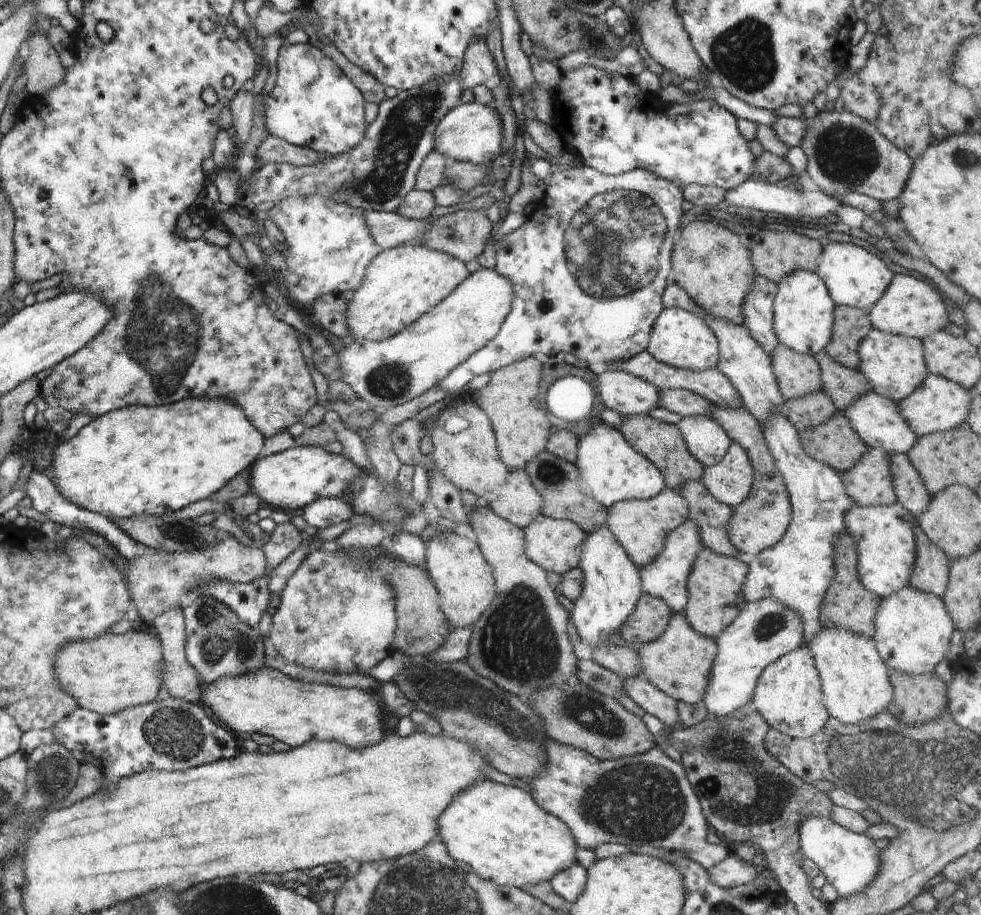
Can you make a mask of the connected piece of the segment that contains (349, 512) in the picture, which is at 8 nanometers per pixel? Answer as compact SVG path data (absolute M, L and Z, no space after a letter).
M322 497L314 500L303 508L302 516L304 520L314 526L317 530L337 525L349 520L354 515L352 504L344 497Z

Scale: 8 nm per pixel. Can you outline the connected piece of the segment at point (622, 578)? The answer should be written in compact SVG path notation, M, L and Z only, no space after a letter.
M608 526L596 528L594 532L586 534L578 568L582 570L582 590L573 602L574 608L569 613L569 619L576 626L582 643L595 649L594 644L609 642L608 636L620 630L630 612L634 612L638 598L643 593L640 571Z

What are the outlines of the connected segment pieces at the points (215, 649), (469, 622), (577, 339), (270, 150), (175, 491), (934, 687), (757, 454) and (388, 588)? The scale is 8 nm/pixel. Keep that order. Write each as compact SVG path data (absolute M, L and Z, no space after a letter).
M199 595L190 606L183 608L182 612L185 622L184 632L186 632L186 640L184 640L186 660L195 668L202 684L212 684L222 676L242 676L265 667L264 647L258 628L244 624L240 617L222 602L214 600L211 596Z
M438 532L436 536L428 536L427 538L428 541L425 545L426 570L438 590L439 609L446 616L451 630L472 627L473 624L476 624L476 620L486 612L486 608L492 604L492 600L496 596L495 575L492 574L492 568L486 562L477 542L466 536L460 536L454 532Z
M586 165L581 168L568 168L568 170L563 170L560 167L557 172L549 176L546 182L548 188L546 188L544 198L536 201L530 207L525 222L503 238L501 236L497 242L494 269L500 276L506 276L510 280L510 284L514 288L514 302L504 324L500 327L500 332L484 348L474 352L466 362L462 362L460 366L454 368L440 384L437 384L443 392L450 392L452 398L460 396L460 390L475 376L496 372L499 368L518 362L526 356L540 354L540 352L548 358L556 356L560 352L562 354L574 354L574 356L582 359L582 362L592 364L592 362L622 362L622 360L628 360L628 358L647 350L653 324L665 308L662 304L662 294L671 282L671 254L682 220L683 190L678 188L678 184L672 184L670 180L664 180L664 178L656 176L654 172L648 172L642 168L636 168L636 170L630 170L619 175L606 175Z
M266 135L258 142L256 158L259 166L264 164L294 164L294 166L310 166L318 160L324 160L327 154L320 154L309 148L302 148L274 135Z
M189 398L182 399L176 403L169 405L160 405L157 407L145 407L145 406L129 406L121 409L114 409L107 412L106 416L102 415L98 417L98 420L92 419L84 428L78 431L76 436L68 440L61 440L60 444L56 446L53 452L51 464L47 470L47 473L52 480L52 484L56 486L56 490L72 504L76 504L78 508L84 508L90 512L95 512L104 515L107 518L113 520L119 520L123 518L130 518L131 516L162 516L166 510L180 510L189 504L206 500L213 496L215 492L218 492L229 480L232 480L242 470L252 467L258 459L258 454L262 452L264 448L265 436L258 432L257 428L254 428L254 424L248 420L248 416L242 412L242 408L234 402L230 402L226 399L216 398Z
M892 670L889 672L889 677L894 692L885 711L894 716L896 720L916 726L916 724L924 724L928 720L938 718L940 712L944 712L947 708L947 684L944 684L934 671L926 674L904 674L904 672Z
M714 404L712 408L712 418L724 429L732 442L737 442L746 451L753 468L754 482L750 494L733 509L730 520L726 522L726 534L732 546L742 557L752 558L782 540L792 516L789 494L756 418L744 407L734 410L730 406L722 408Z
M380 545L368 549L368 560L358 558L354 552L348 552L348 549L335 546L314 551L305 558L301 566L288 578L280 595L280 604L270 617L272 628L268 632L268 640L288 664L298 664L302 668L333 674L364 674L392 654L397 628L394 610L396 594L391 582L374 568L376 558L380 556L394 557Z

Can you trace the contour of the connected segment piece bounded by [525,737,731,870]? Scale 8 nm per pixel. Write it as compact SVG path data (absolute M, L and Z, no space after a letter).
M547 737L542 744L542 752L546 754L546 764L542 764L542 768L538 768L534 776L525 779L529 787L528 794L544 812L556 816L566 824L577 846L594 850L596 846L608 842L637 846L642 844L668 851L685 852L688 858L706 870L714 868L731 853L721 844L713 845L707 842L706 835L711 830L682 764L668 757L658 746L652 746L650 750L636 756L626 756L618 760L598 760L590 756L590 752L560 744Z

